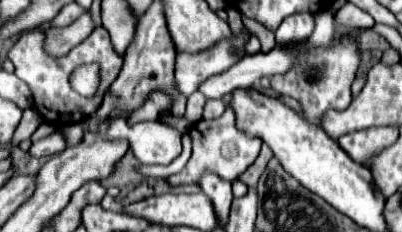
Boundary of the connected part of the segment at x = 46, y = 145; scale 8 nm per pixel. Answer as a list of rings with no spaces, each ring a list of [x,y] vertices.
[[[57,128],[53,134],[49,134],[47,138],[43,138],[43,140],[39,140],[39,142],[35,142],[33,146],[31,146],[31,150],[29,150],[29,154],[31,156],[35,156],[35,158],[49,158],[49,156],[53,156],[53,154],[59,154],[59,152],[63,152],[67,148],[67,140],[65,140],[65,134]]]

